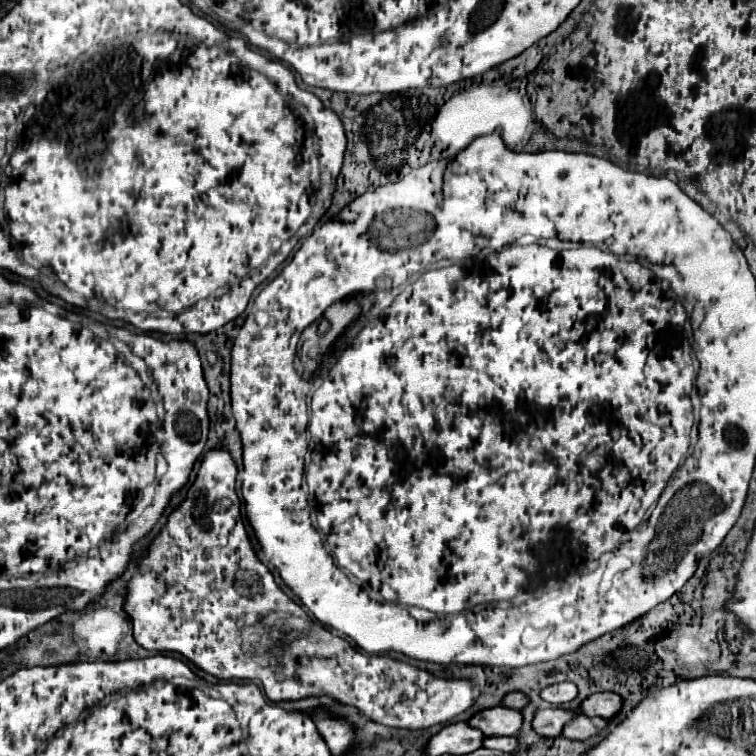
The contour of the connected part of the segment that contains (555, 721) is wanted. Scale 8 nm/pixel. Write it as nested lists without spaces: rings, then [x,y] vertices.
[[[550,708],[550,710],[538,710],[534,718],[534,730],[542,736],[562,736],[562,730],[566,724],[570,724],[578,712],[566,710],[566,708]]]

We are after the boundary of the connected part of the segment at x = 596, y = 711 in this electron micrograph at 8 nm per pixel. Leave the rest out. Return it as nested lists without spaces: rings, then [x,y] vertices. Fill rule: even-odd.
[[[598,692],[586,698],[580,704],[580,712],[586,716],[600,716],[600,718],[614,718],[622,710],[622,696],[614,692]]]

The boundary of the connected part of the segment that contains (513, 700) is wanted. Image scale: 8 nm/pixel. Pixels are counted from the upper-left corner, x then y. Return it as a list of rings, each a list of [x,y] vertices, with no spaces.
[[[512,692],[512,694],[508,694],[506,698],[504,698],[504,704],[508,706],[508,708],[516,708],[516,710],[522,710],[526,704],[528,704],[528,696],[524,694],[524,692]]]

